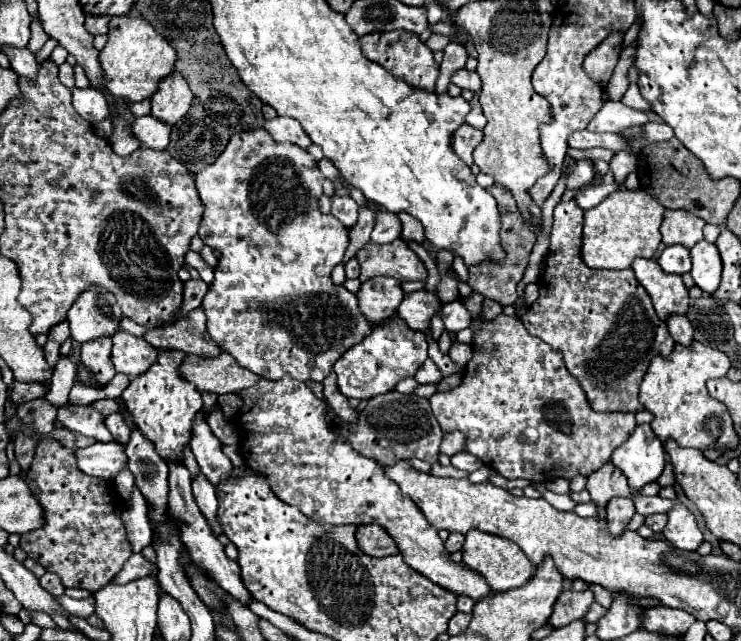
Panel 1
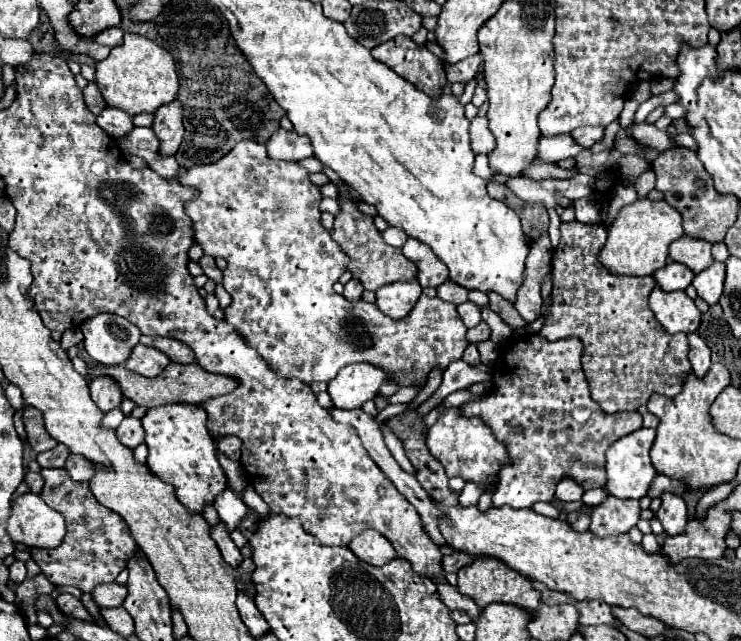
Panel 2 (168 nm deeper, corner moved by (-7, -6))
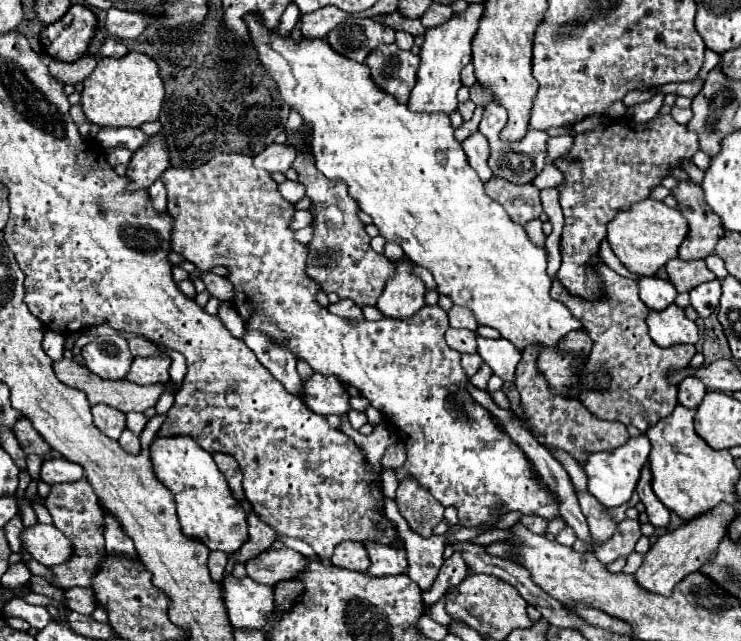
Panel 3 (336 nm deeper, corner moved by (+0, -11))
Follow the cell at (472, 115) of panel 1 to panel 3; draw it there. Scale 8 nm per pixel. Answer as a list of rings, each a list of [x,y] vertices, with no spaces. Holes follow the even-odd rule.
[[[476,131],[474,135],[470,135],[470,137],[466,137],[466,139],[462,141],[462,147],[464,147],[464,153],[466,153],[466,157],[468,157],[470,167],[478,173],[478,177],[480,177],[484,183],[490,181],[492,171],[490,171],[490,167],[488,167],[488,157],[490,157],[488,139],[486,139],[480,131]]]

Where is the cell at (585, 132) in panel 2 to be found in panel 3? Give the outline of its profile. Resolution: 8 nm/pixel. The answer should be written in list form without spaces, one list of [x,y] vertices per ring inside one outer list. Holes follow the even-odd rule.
[[[564,135],[564,137],[552,137],[548,141],[548,159],[556,161],[560,157],[564,157],[566,153],[570,153],[570,147],[574,145],[574,137]]]

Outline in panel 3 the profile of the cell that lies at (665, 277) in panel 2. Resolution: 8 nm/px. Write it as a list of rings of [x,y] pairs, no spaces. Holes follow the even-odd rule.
[[[640,277],[638,281],[640,287],[640,299],[650,307],[650,309],[666,309],[670,303],[674,303],[678,291],[668,279],[660,277]]]

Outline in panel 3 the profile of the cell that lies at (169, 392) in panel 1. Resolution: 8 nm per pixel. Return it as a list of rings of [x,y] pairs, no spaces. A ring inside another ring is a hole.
[[[156,435],[150,445],[150,461],[156,479],[176,497],[176,511],[184,535],[198,537],[208,549],[220,549],[224,553],[234,553],[248,541],[246,515],[236,509],[236,499],[212,455],[198,447],[190,435]]]

